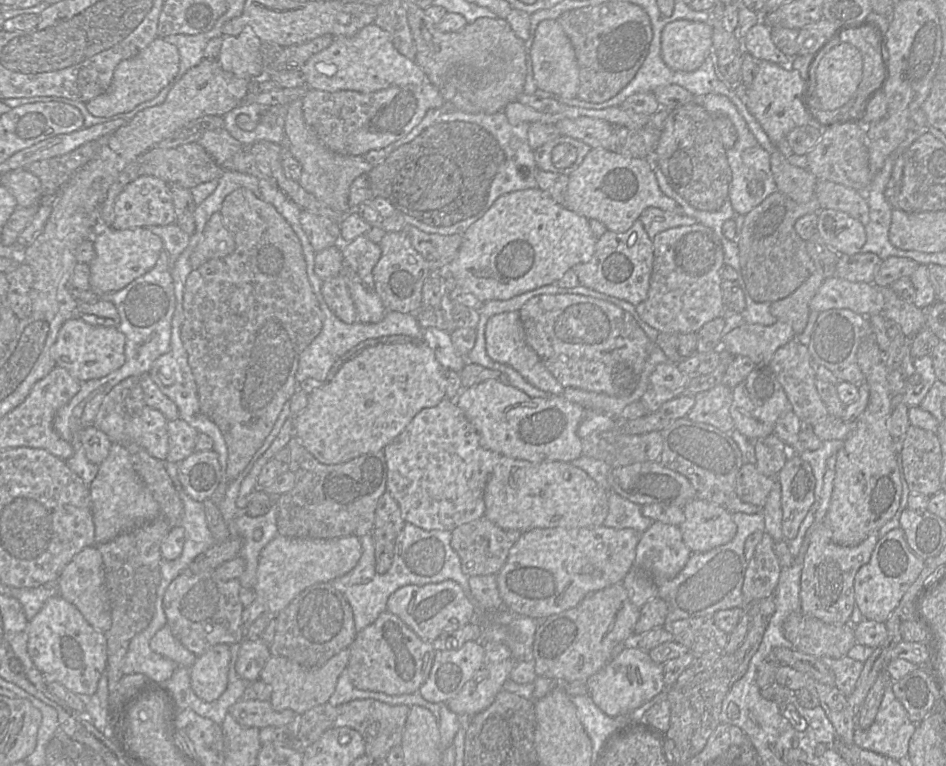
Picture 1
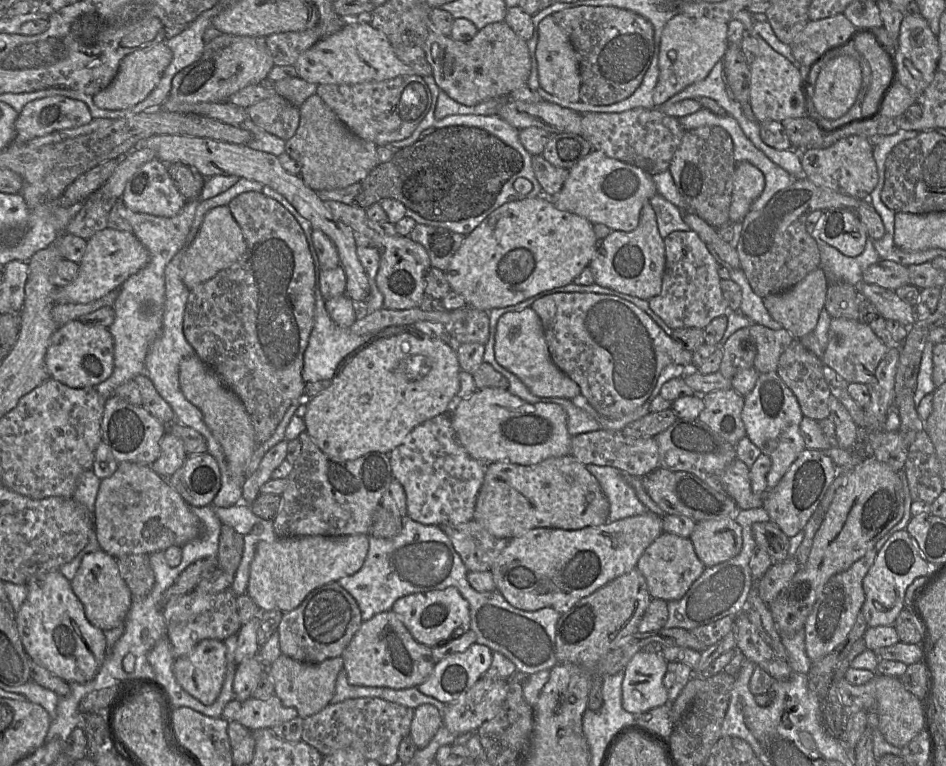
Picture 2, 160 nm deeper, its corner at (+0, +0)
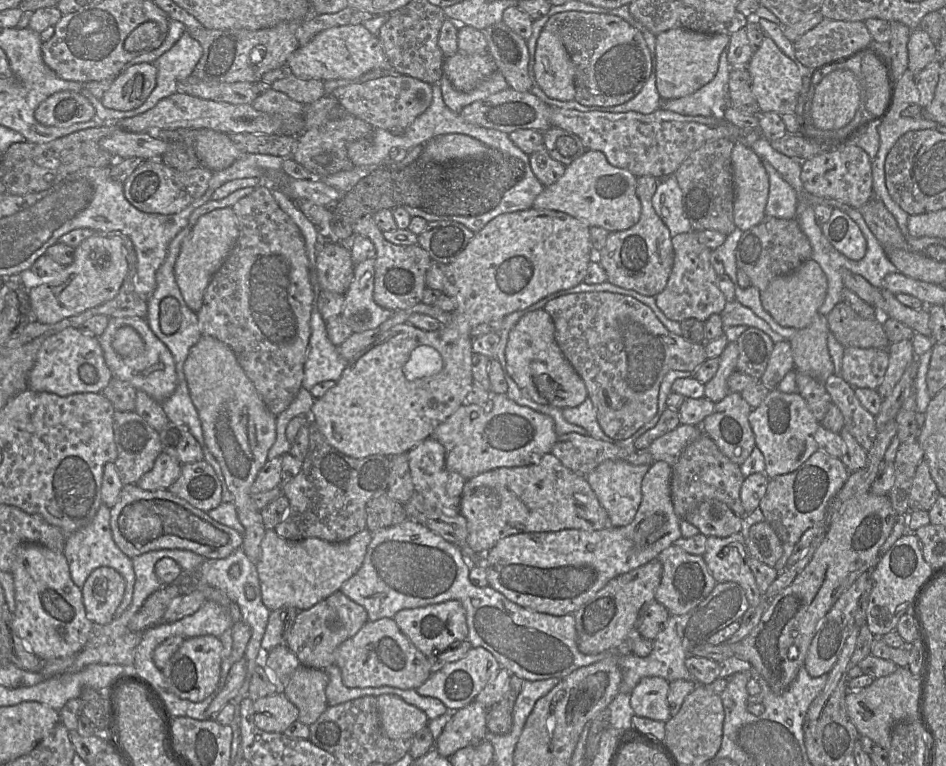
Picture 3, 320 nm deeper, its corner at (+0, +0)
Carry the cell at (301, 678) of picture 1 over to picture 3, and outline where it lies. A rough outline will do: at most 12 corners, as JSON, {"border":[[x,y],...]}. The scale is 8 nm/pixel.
{"border":[[300,665],[281,689],[309,726],[327,709],[328,676]]}

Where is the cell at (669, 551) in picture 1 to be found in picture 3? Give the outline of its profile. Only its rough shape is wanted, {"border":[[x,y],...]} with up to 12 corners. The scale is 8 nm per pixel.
{"border":[[671,545],[655,600],[670,615],[694,609],[717,582],[700,555]]}

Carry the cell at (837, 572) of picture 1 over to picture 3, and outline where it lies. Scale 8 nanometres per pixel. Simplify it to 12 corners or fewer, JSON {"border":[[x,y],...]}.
{"border":[[862,573],[818,624],[804,662],[828,674],[855,626],[868,587]]}

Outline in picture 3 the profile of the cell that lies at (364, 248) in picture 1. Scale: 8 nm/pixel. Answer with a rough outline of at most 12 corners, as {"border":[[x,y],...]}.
{"border":[[375,257],[355,264],[341,313],[354,333],[393,313],[375,303]]}

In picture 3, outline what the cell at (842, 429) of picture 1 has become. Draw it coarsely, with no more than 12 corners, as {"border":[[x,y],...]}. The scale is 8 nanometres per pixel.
{"border":[[912,340],[891,343],[882,398],[892,392],[908,365],[915,360]]}

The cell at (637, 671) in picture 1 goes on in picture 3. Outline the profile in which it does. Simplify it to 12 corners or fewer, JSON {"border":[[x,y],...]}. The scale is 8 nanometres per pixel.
{"border":[[645,677],[630,694],[639,717],[666,722],[669,682]]}

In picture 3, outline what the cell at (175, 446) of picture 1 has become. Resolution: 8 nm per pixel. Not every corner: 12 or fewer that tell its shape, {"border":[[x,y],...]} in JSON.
{"border":[[162,451],[136,483],[143,490],[168,489],[182,464]]}

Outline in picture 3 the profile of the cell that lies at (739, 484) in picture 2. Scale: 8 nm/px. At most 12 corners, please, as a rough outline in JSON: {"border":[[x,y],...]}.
{"border":[[703,433],[672,467],[684,519],[716,499],[743,518],[740,466]]}

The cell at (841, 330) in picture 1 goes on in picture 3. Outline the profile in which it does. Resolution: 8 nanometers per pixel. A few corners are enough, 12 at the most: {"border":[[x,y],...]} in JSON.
{"border":[[846,347],[840,375],[853,388],[877,390],[888,350]]}

